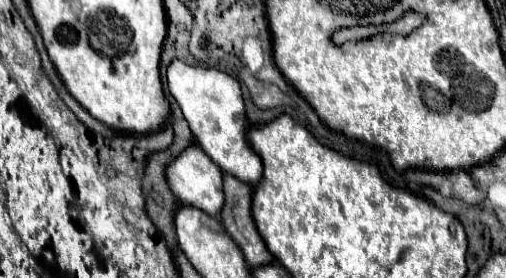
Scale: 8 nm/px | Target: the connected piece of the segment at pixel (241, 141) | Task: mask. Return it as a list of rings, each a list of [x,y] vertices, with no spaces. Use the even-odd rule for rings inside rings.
[[[176,59],[168,65],[168,89],[180,105],[194,141],[206,151],[206,155],[224,173],[230,173],[248,185],[256,185],[262,177],[262,161],[246,141],[246,113],[240,83],[214,67],[192,67]]]

